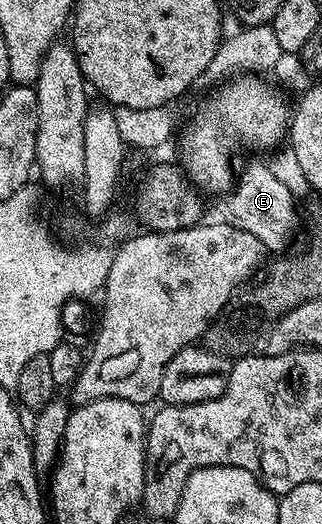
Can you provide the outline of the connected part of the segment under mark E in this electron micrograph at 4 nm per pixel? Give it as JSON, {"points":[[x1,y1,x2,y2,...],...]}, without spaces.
{"points":[[265,161,250,162,239,174,237,171,232,189,221,195,217,202,217,217,221,221,244,228,244,232,252,232,252,236,256,236,256,240,260,240,260,244,270,252,285,251,289,247,286,245,294,238,294,229,300,226,299,203,283,182,276,180]]}

